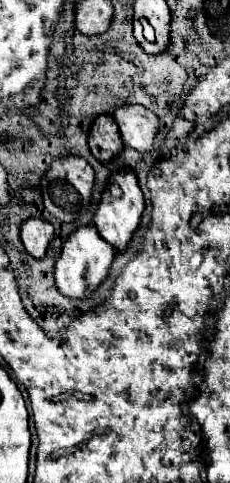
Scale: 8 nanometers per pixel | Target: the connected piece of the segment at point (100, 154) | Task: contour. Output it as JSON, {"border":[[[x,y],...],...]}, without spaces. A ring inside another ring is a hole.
{"border":[[[102,114],[94,120],[88,136],[88,146],[94,158],[102,164],[108,164],[124,150],[120,130],[116,126],[116,120],[110,114]]]}

